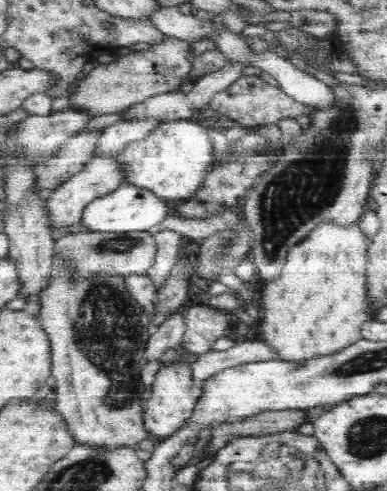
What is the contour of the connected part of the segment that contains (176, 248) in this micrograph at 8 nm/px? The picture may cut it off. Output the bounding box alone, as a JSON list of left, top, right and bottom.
[144,230,185,295]

